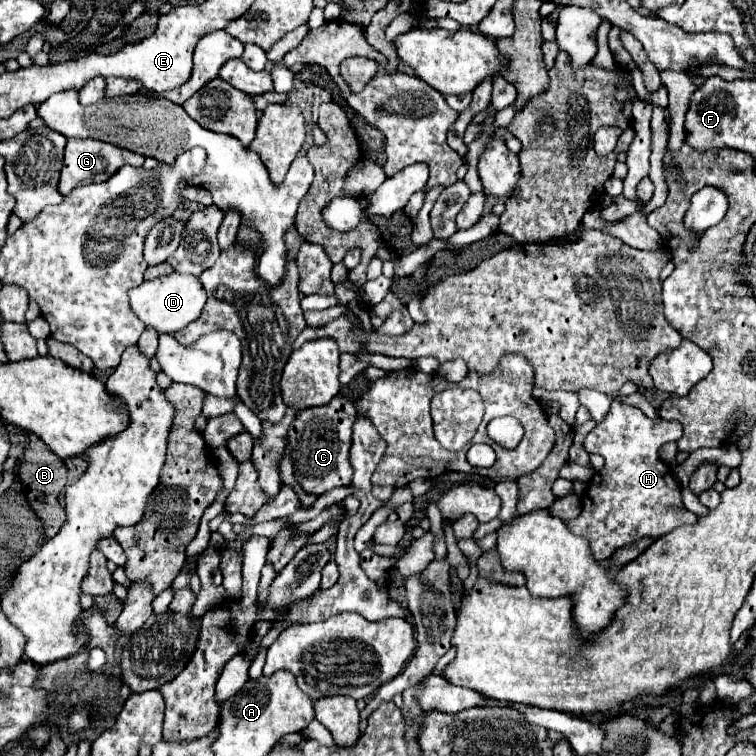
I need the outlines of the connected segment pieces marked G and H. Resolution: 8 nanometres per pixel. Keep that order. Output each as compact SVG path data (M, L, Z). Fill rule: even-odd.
M69 138L65 146L65 158L63 158L63 168L61 168L61 178L57 184L57 190L67 196L73 188L83 186L83 184L93 184L93 182L105 182L109 180L121 166L131 164L131 166L141 166L145 158L139 154L133 154L129 150L121 150L117 146L109 146L107 142L97 142L97 140L77 140Z
M617 400L611 402L611 408L609 408L607 416L603 418L603 422L599 422L587 434L585 444L583 444L585 450L589 454L601 454L605 458L605 466L601 472L597 472L589 480L589 488L583 494L583 512L565 524L573 534L589 540L595 560L599 562L606 560L617 548L621 548L629 542L635 542L643 536L663 536L677 526L693 524L697 520L697 516L683 506L681 488L679 488L675 476L671 474L671 470L659 458L659 448L667 442L677 442L681 436L683 436L683 428L677 422L669 422L663 418L649 420L639 408L617 402Z

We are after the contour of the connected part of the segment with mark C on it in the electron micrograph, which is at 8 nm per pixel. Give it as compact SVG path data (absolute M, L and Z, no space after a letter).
M343 394L335 396L329 404L301 410L297 420L287 432L291 446L301 446L301 454L293 460L301 460L301 488L311 494L323 494L337 486L347 486L347 474L353 474L349 462L351 448L351 424L357 416L355 404L349 402Z

